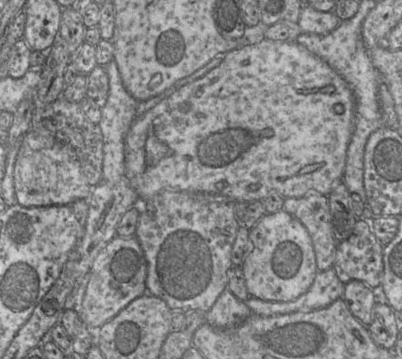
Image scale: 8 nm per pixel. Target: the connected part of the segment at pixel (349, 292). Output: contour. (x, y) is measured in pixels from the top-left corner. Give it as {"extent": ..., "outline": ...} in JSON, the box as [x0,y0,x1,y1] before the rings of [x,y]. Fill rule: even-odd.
{"extent":[342,281,376,327],"outline":[[[350,281],[345,284],[342,298],[352,315],[362,325],[369,327],[376,304],[373,290],[361,281]]]}

